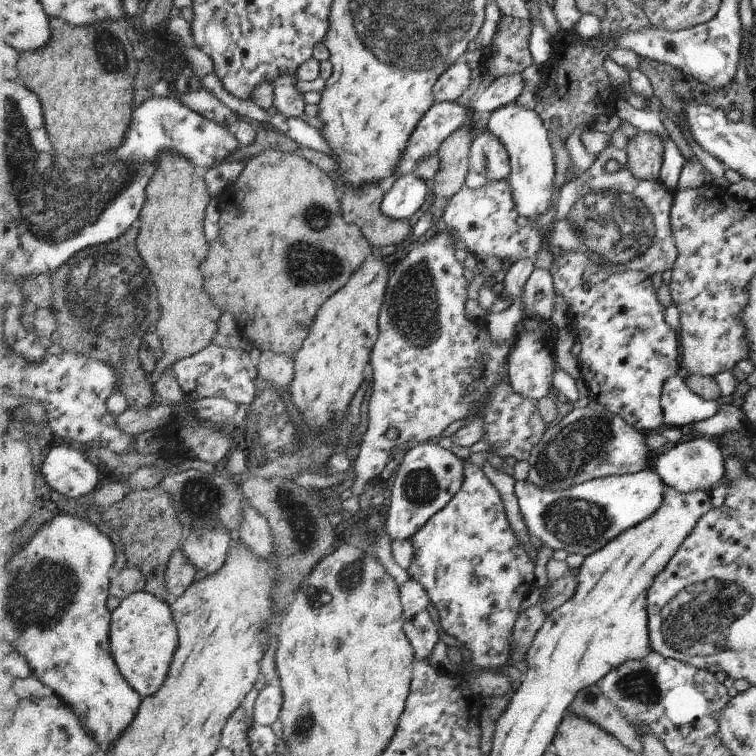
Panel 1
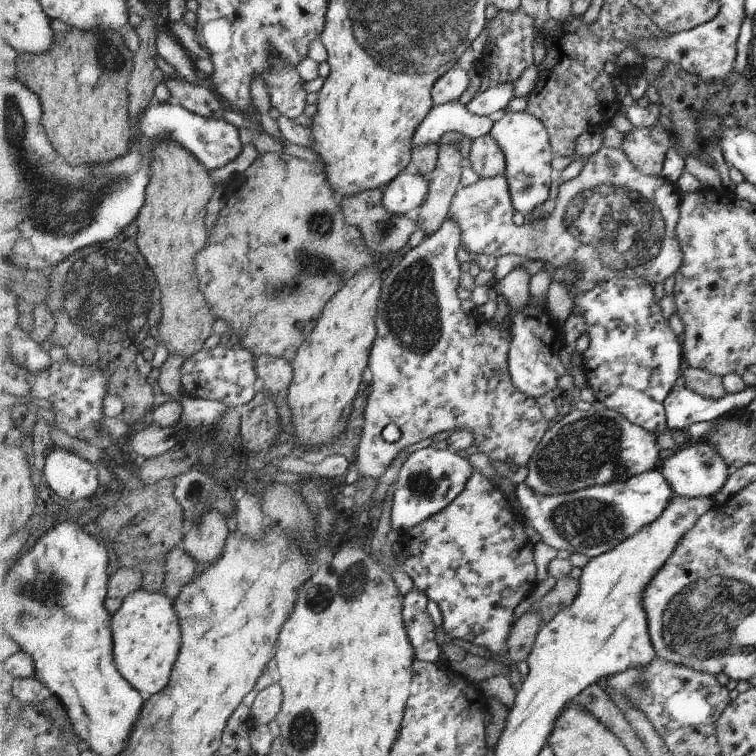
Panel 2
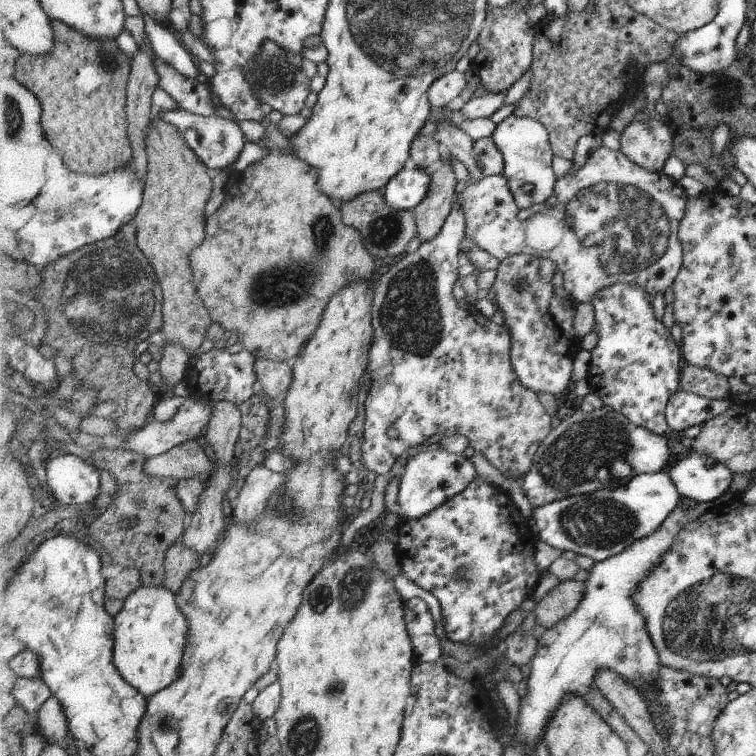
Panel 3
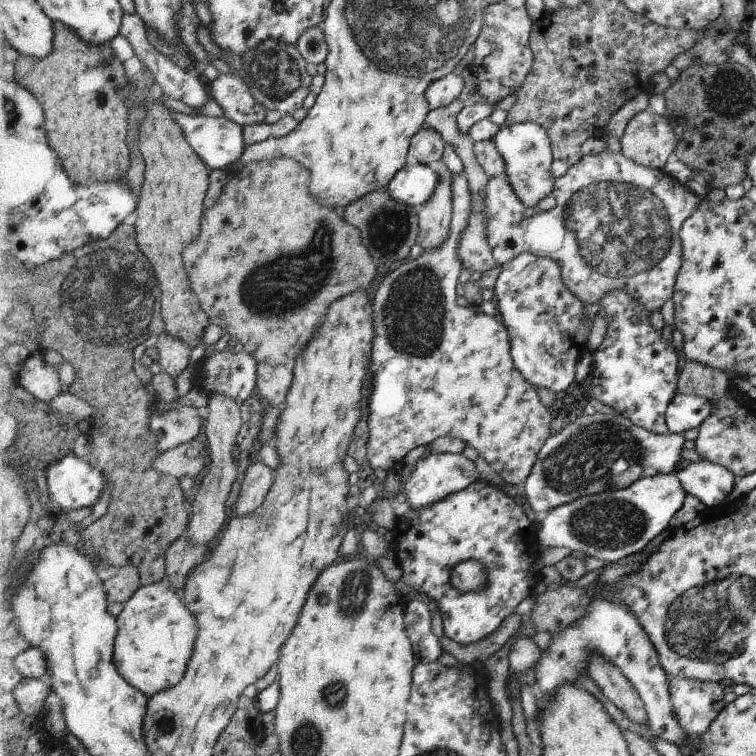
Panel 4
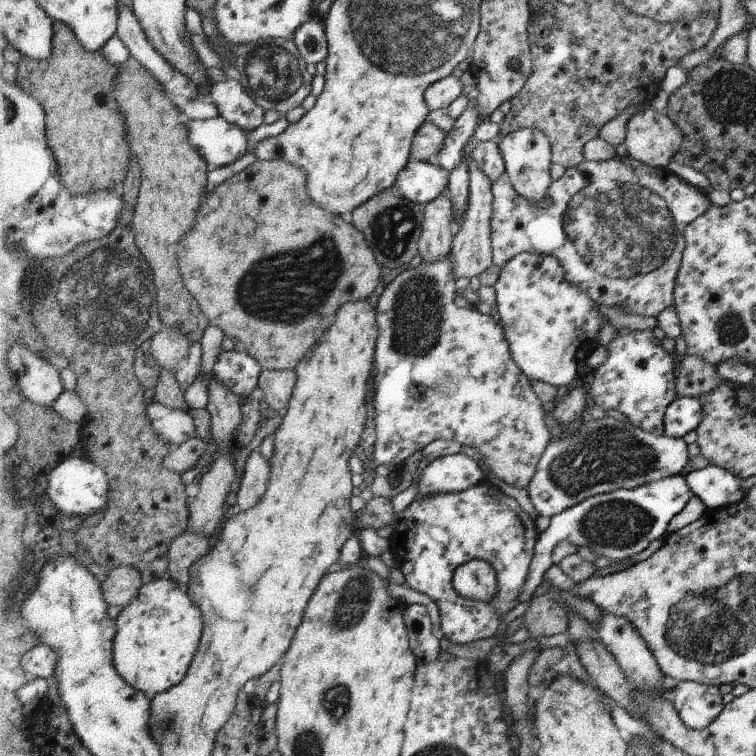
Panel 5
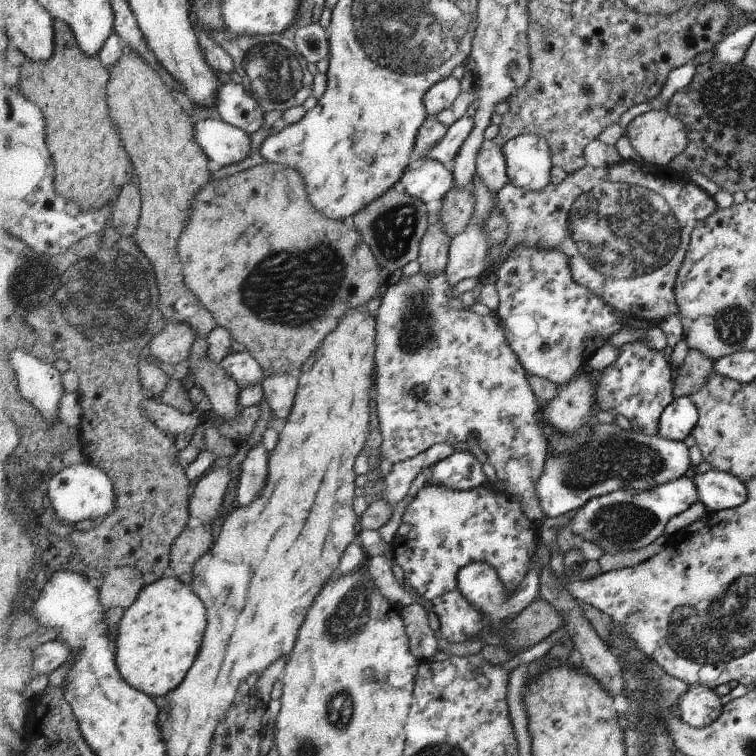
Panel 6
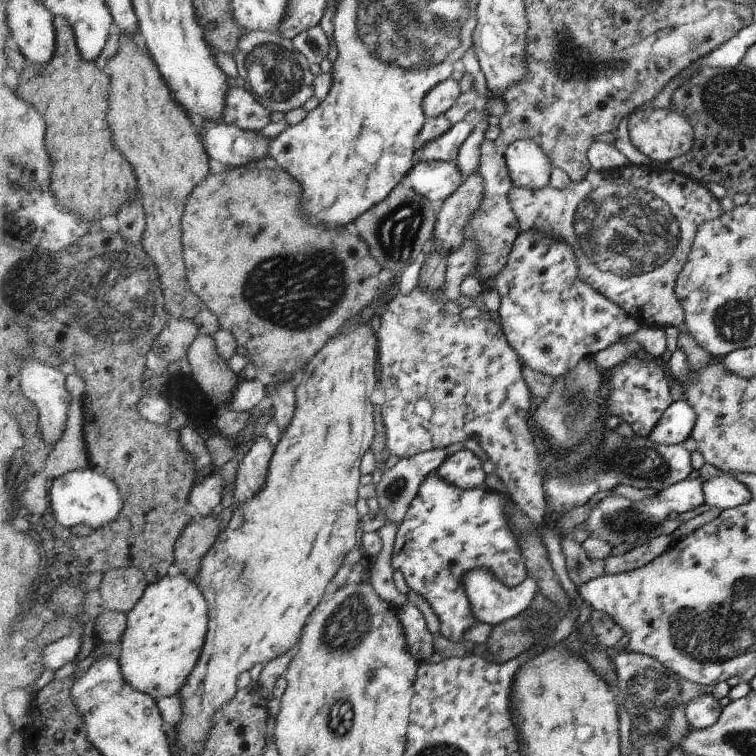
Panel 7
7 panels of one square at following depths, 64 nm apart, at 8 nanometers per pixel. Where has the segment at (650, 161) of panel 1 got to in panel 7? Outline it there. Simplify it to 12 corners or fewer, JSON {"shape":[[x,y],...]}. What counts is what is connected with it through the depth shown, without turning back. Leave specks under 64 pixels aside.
{"shape":[[672,107],[629,116],[632,144],[653,163],[690,151],[692,126]]}

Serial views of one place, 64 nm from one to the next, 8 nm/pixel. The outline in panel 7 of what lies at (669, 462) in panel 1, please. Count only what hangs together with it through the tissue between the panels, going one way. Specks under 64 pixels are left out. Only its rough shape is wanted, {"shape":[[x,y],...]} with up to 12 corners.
{"shape":[[729,473],[702,480],[704,504],[732,509],[751,491]]}

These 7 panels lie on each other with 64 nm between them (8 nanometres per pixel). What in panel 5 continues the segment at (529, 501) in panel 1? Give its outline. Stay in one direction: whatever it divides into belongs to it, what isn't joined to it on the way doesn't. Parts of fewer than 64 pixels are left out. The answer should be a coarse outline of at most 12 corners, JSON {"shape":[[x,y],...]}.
{"shape":[[673,475],[550,517],[519,602],[561,542],[622,561],[665,536],[693,495]]}

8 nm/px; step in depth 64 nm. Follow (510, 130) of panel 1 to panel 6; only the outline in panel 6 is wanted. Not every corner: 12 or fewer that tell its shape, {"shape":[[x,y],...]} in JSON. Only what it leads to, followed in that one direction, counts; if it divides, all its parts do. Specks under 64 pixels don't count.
{"shape":[[540,135],[512,138],[509,183],[538,193],[550,182],[550,147]]}

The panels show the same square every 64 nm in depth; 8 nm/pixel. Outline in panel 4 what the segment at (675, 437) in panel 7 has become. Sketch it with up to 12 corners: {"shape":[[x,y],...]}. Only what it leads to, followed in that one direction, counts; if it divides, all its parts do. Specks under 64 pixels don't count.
{"shape":[[679,393],[665,414],[669,433],[699,428],[715,404]]}

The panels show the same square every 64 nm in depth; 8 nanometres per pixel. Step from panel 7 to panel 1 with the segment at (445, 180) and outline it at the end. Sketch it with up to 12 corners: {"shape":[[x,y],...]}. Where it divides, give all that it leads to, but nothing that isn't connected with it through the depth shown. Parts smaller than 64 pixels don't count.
{"shape":[[413,172],[402,174],[381,208],[394,220],[409,220],[431,192]]}

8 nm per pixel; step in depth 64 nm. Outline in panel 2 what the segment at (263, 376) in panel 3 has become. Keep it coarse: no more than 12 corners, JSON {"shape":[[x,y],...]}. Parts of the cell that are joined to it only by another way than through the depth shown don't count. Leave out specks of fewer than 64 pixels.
{"shape":[[275,356],[255,359],[258,378],[274,396],[288,390],[291,362]]}

